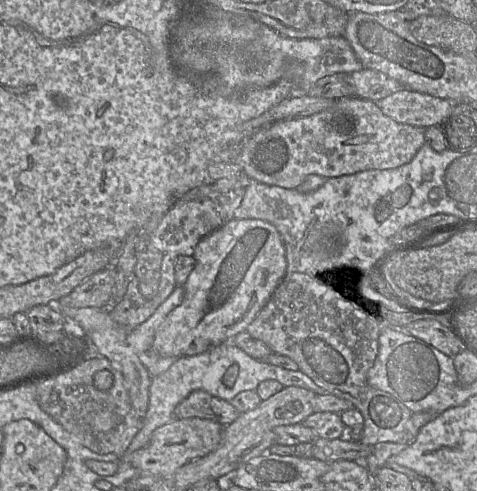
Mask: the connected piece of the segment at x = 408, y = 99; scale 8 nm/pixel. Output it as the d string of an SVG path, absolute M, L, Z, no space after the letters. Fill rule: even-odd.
M407 89L376 102L386 116L402 124L428 128L441 126L455 102Z

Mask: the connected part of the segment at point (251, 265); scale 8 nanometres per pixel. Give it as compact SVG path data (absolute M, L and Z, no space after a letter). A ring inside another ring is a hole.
M235 219L203 237L196 245L195 266L183 285L184 297L158 326L153 350L163 357L192 356L203 353L246 330L265 306L286 275L287 261L282 238L271 223L260 219Z

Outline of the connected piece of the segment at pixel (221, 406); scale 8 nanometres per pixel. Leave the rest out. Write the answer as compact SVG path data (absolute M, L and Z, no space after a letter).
M195 390L174 409L174 419L204 418L227 426L241 413L229 401L217 398L204 390Z

